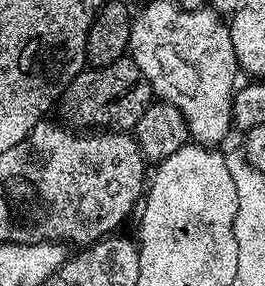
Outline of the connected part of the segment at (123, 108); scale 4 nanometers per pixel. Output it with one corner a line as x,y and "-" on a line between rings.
122,58
106,68
83,70
65,87
63,105
73,119
74,129
129,132
136,129
139,118
143,118
143,110
147,110
154,100
153,88
143,70
139,70
131,58

